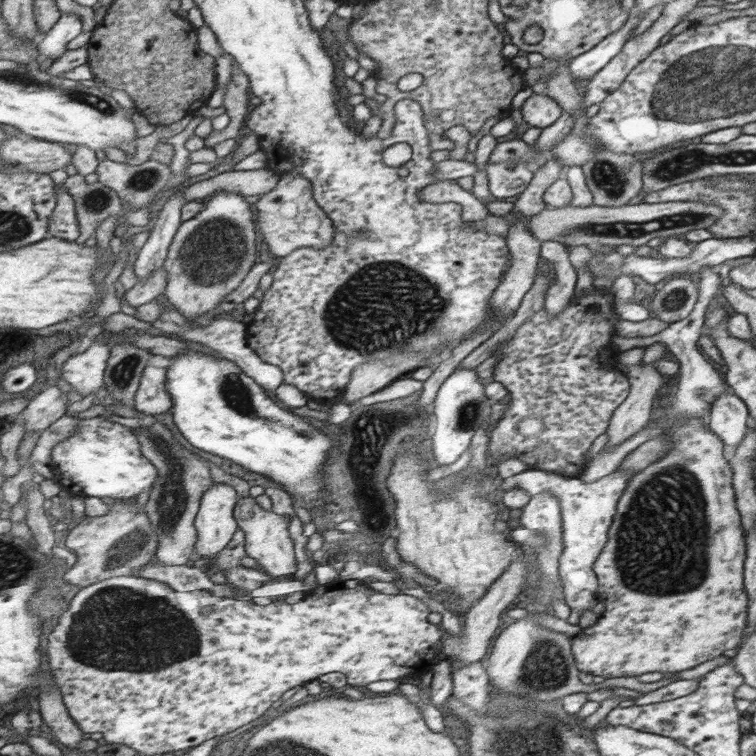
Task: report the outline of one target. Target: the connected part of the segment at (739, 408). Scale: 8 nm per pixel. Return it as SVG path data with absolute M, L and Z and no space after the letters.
M730 389L724 391L712 404L708 421L726 446L738 446L748 431L750 420L746 403Z

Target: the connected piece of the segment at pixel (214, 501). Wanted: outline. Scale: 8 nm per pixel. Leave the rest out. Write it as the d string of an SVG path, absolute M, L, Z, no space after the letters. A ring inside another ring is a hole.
M215 483L204 495L202 510L197 516L200 538L196 554L209 561L230 546L241 529L235 515L240 498L238 490L226 483Z

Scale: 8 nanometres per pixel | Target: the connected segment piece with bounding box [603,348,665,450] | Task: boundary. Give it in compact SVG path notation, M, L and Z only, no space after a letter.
M634 348L627 352L621 352L618 356L617 361L622 363L623 366L628 367L628 373L626 376L629 377L631 383L630 394L624 399L624 402L620 404L619 408L616 408L614 415L611 417L610 428L605 432L608 435L608 442L606 442L603 450L609 450L613 446L622 444L625 440L629 439L629 436L634 436L637 432L643 429L648 422L655 417L653 411L654 402L656 402L656 394L660 392L660 388L665 384L660 374L652 363L648 365L642 365L638 360L638 353L642 358L642 350Z

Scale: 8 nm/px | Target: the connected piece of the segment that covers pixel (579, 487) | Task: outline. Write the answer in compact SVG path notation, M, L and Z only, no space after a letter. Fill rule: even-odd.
M528 468L522 473L504 479L502 483L505 491L513 489L525 490L530 496L551 492L559 498L562 505L564 548L560 559L559 572L566 593L565 603L570 607L567 622L579 624L583 613L592 610L598 604L598 580L593 569L594 563L602 553L607 541L609 526L612 524L618 499L630 484L630 478L636 474L634 470L616 470L596 482L584 482L580 477L574 478Z

